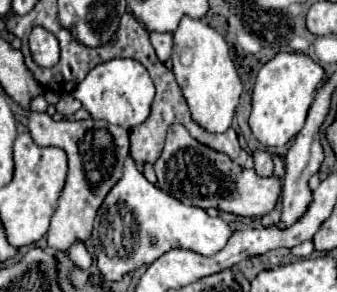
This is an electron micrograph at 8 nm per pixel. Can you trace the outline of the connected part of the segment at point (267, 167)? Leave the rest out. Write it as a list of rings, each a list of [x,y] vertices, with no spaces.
[[[254,151],[254,169],[258,175],[272,175],[274,171],[274,163],[272,163],[272,157],[266,153],[266,151]]]

